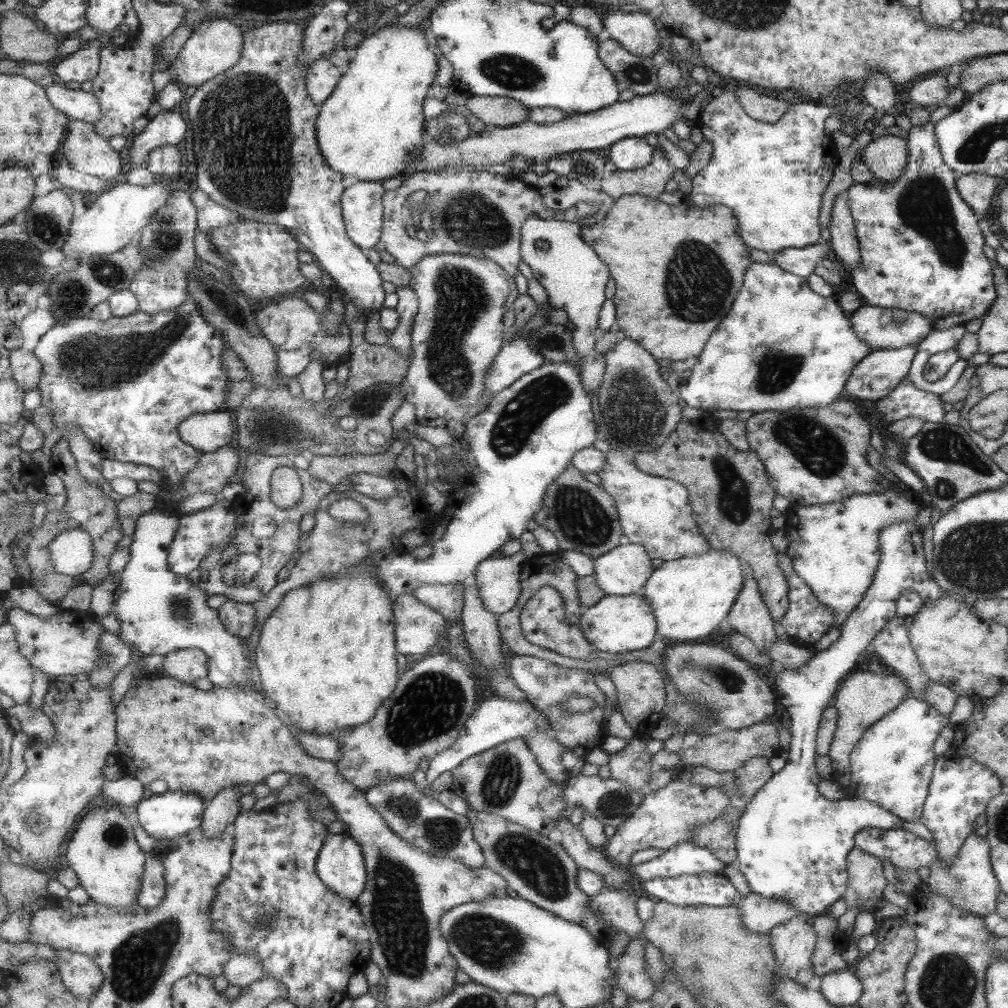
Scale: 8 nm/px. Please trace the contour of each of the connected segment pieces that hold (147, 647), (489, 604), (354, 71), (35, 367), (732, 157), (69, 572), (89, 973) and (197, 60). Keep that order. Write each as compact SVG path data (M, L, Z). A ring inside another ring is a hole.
M155 510L135 520L134 543L129 548L131 560L118 578L115 611L121 622L121 638L131 648L139 649L145 657L166 655L181 649L204 650L210 658L209 677L214 686L247 683L255 685L264 694L260 679L252 673L246 639L226 629L219 610L207 606L207 593L201 590L201 585L191 584L189 578L170 569L168 557L179 528L179 516L178 510Z
M519 550L502 558L491 557L479 565L473 577L479 587L485 608L498 617L514 609L520 591L521 562L525 555Z
M396 23L394 26L377 28L375 31L367 34L364 40L355 49L356 55L344 69L344 75L341 77L333 94L322 104L321 114L318 118L318 143L322 150L322 155L326 163L337 172L341 172L343 176L356 176L359 181L382 182L387 178L404 177L411 172L412 164L422 156L424 145L427 143L427 135L425 129L426 116L424 115L424 100L429 92L431 82L436 78L439 70L438 56L429 50L427 36L425 30L419 31L420 26L410 28L409 26L401 27Z
M17 348L10 355L9 374L19 387L26 392L40 388L40 382L43 377L43 366L35 352L25 353L23 348Z
M719 91L699 111L697 122L701 136L712 146L709 162L691 179L689 198L699 208L726 206L736 218L738 237L749 248L756 248L768 254L782 248L801 248L817 243L819 226L819 194L827 186L836 157L832 142L826 133L826 120L830 119L829 108L821 104L803 104L803 100L791 101L791 106L774 123L761 122L745 114L735 100L733 91Z
M85 529L64 531L50 547L56 569L70 577L87 572L95 558L92 534Z
M57 951L55 962L65 986L78 1000L90 1002L106 981L106 974L102 968L85 954Z
M209 19L195 28L189 41L174 62L174 80L182 87L200 87L219 74L232 69L242 57L244 31L230 20Z

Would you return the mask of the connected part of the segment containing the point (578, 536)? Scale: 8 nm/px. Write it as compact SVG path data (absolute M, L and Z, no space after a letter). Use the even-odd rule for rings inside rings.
M568 465L546 490L542 500L542 508L561 508L561 510L539 509L534 514L532 526L544 526L550 530L560 550L581 552L595 558L609 553L619 544L622 527L618 521L614 499L603 492L602 487L595 485L595 482L589 482L587 478L583 478L583 475L572 465Z

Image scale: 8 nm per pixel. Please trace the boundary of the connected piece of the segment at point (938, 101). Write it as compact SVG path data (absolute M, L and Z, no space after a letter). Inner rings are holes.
M934 75L915 83L908 93L915 106L932 109L943 105L949 88L945 77Z

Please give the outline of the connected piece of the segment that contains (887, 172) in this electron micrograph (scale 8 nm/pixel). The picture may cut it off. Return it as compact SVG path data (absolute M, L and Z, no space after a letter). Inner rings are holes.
M881 136L863 150L863 164L872 172L874 181L897 180L908 164L908 146L897 136Z

